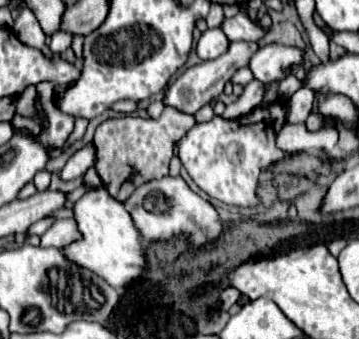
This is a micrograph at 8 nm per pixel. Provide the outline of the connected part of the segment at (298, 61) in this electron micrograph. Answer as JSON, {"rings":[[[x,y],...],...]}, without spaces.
{"rings":[[[265,45],[253,55],[249,69],[253,71],[255,79],[263,83],[273,83],[281,81],[295,65],[305,65],[303,49],[287,45]]]}

